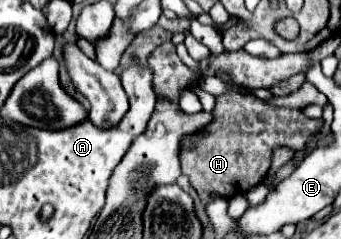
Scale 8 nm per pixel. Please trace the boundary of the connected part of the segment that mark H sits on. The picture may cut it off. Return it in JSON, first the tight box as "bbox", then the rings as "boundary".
{"bbox":[179,93,323,205],"boundary":[[[251,93],[219,95],[211,113],[213,121],[203,127],[203,135],[191,147],[179,149],[181,173],[189,177],[203,205],[215,197],[231,199],[263,183],[271,167],[271,151],[275,147],[301,151],[309,135],[323,127],[323,119],[309,119],[299,109],[277,107]]]}

